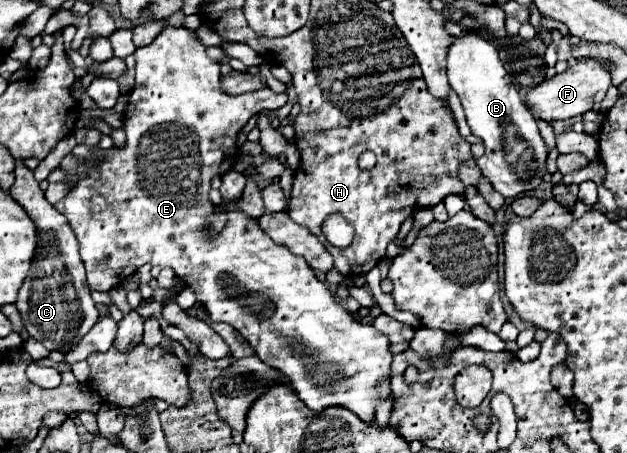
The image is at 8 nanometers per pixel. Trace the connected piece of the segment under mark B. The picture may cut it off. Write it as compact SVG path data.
M466 32L462 38L452 38L446 68L450 86L460 96L472 134L478 134L484 140L486 152L476 160L482 174L504 198L516 198L522 192L534 190L546 172L544 162L548 148L540 138L536 120L520 98L512 76L498 58L498 48L494 42L476 32Z

